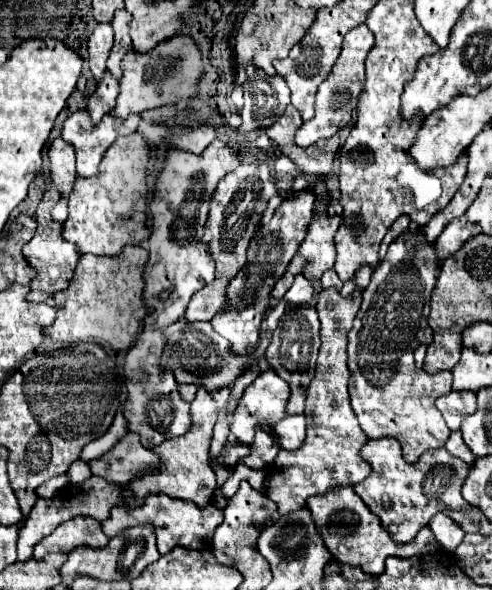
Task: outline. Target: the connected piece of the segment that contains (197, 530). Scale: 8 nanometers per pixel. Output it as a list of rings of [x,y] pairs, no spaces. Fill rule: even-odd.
[[[155,493],[155,495],[147,495],[143,505],[133,507],[133,509],[125,507],[125,505],[113,507],[109,519],[101,521],[101,529],[111,539],[111,537],[121,535],[121,531],[125,531],[133,525],[153,525],[153,533],[157,537],[157,549],[161,555],[167,555],[173,547],[209,549],[211,541],[213,541],[213,523],[223,523],[223,511],[215,509],[213,505],[199,509],[199,507],[195,507],[195,503],[171,499],[167,495]]]

